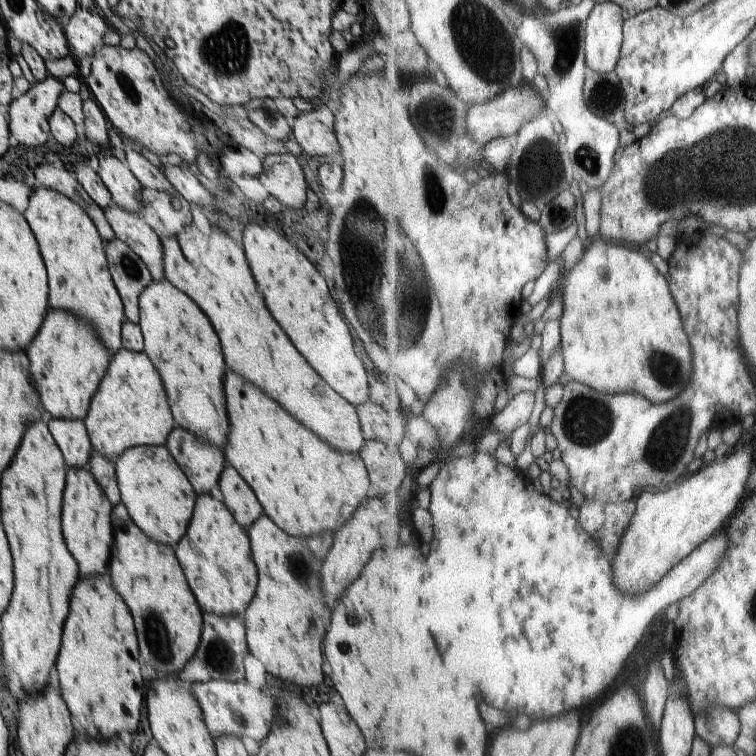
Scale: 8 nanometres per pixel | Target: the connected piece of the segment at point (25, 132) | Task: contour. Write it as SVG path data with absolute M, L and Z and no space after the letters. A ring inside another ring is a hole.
M48 75L42 82L36 82L17 99L12 99L8 108L5 109L8 119L9 131L20 146L42 146L50 138L49 118L58 107L60 94L64 92L65 86L61 80L56 80L52 75Z

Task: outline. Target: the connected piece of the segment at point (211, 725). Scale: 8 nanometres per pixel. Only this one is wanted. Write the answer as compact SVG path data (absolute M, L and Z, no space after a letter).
M210 679L208 682L194 683L192 694L198 700L202 710L204 722L212 734L212 738L219 736L250 736L260 743L269 735L276 720L275 696L261 691L246 682L228 682L228 680Z

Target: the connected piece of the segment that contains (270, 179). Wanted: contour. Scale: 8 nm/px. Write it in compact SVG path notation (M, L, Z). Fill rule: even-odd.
M291 153L268 155L259 181L285 208L298 210L306 202L307 182L301 165Z

